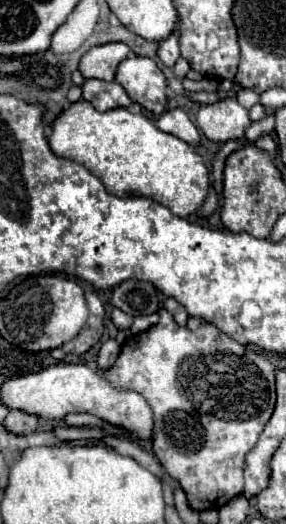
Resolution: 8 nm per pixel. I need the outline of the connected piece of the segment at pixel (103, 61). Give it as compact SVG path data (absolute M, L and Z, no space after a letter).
M101 44L91 48L79 62L79 72L85 78L97 78L111 82L115 78L115 70L121 60L125 60L131 54L131 48L127 44Z

